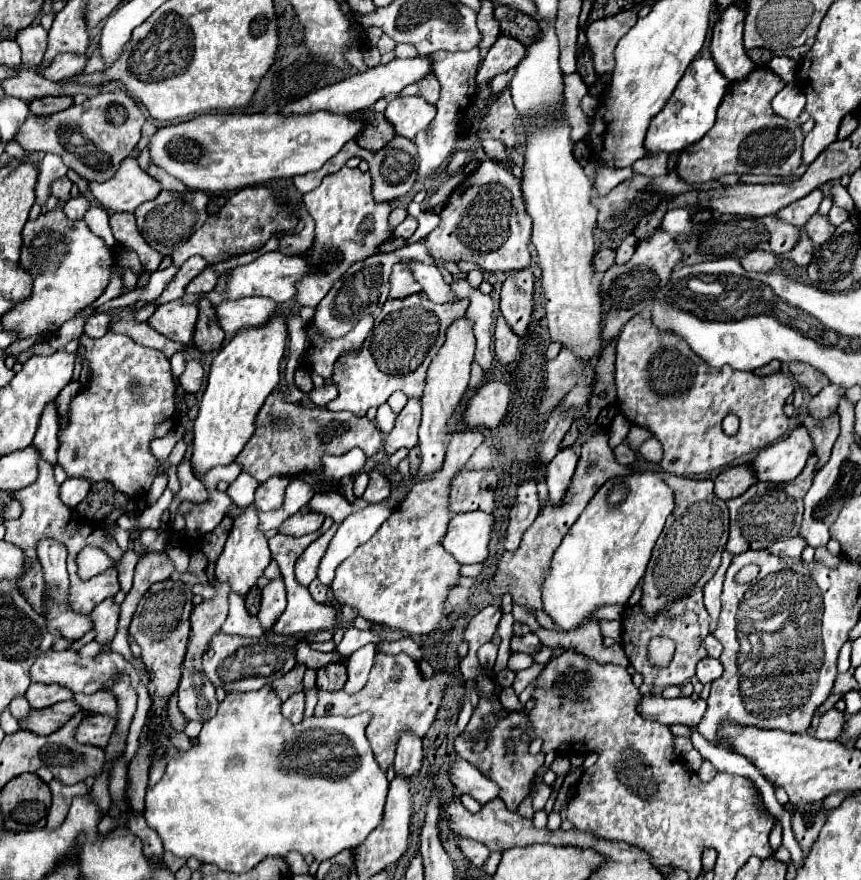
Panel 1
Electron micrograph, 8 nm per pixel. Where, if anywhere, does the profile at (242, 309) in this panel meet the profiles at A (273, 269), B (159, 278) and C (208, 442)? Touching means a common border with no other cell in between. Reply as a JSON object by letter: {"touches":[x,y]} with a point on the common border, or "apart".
{"A":{"touches":[249,296]},"B":"apart","C":{"touches":[254,326]}}

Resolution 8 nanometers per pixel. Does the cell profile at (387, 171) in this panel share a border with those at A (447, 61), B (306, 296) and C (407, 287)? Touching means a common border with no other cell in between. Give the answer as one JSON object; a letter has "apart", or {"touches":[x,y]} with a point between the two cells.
{"A":{"touches":[417,157]},"B":{"touches":[325,176]},"C":"apart"}

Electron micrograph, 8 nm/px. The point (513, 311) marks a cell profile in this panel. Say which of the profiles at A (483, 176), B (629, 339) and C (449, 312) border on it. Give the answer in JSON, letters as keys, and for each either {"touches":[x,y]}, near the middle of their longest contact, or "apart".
{"A":{"touches":[519,270]},"B":"apart","C":"apart"}

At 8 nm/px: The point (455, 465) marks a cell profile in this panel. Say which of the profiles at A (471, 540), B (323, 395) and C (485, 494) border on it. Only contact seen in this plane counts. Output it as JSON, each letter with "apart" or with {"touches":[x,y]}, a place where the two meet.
{"A":{"touches":[445,548]},"B":"apart","C":{"touches":[449,493]}}

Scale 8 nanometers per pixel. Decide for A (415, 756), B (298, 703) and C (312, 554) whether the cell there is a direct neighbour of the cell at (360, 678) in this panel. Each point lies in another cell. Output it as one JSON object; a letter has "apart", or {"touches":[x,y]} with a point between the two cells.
{"A":"apart","B":"apart","C":"apart"}

